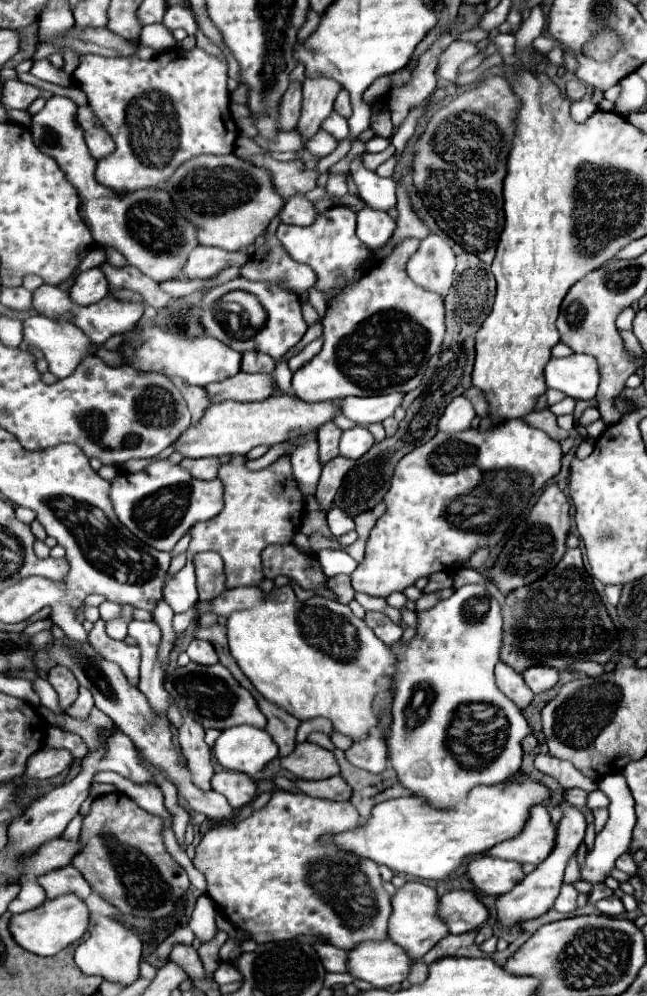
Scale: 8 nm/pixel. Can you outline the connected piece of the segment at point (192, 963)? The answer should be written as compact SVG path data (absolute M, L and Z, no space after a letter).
M176 943L172 947L172 953L170 953L170 959L178 965L182 965L182 969L186 969L190 973L192 979L204 979L204 967L202 967L202 961L198 959L198 953L194 951L192 945L182 945L182 943Z

